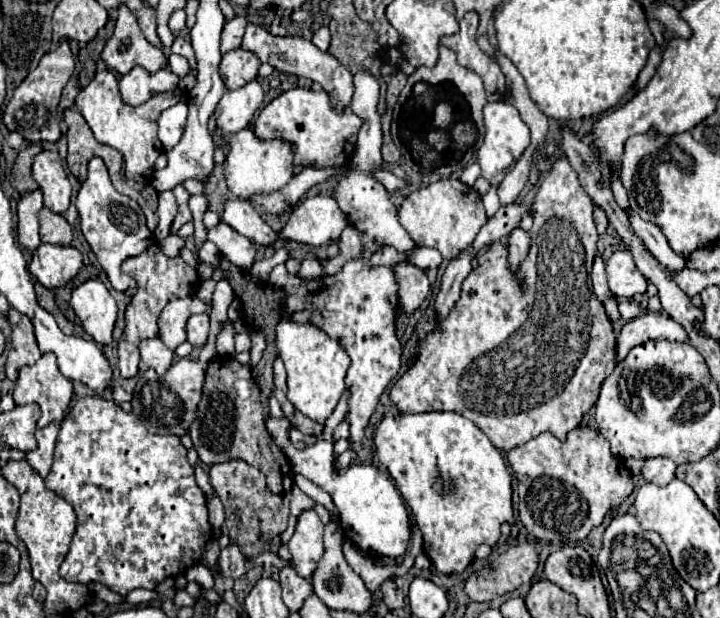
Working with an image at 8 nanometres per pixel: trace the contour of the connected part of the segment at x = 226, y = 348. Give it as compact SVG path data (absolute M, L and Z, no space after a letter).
M232 322L224 324L224 330L216 338L216 350L220 356L234 356L234 330Z

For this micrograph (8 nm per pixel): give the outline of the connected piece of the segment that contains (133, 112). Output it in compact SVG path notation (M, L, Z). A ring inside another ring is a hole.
M102 70L102 72L96 72L92 82L80 90L80 94L76 96L76 108L80 110L80 114L88 122L90 130L94 132L94 138L102 144L116 148L124 156L126 178L136 180L136 182L148 182L152 178L152 172L154 172L154 162L162 154L162 144L156 136L156 132L158 132L156 120L164 108L178 104L180 100L186 102L188 94L184 90L176 88L176 90L154 94L142 106L124 104L120 98L120 92L118 92L116 74L112 70Z

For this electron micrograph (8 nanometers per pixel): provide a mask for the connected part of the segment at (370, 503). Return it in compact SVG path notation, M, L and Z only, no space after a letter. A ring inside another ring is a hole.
M348 388L342 394L336 410L326 418L322 432L318 434L316 442L310 448L304 448L304 450L294 448L294 444L288 438L288 430L290 430L288 420L268 418L266 428L268 428L270 436L274 438L274 442L288 456L294 472L300 472L302 476L306 476L310 482L314 482L316 486L320 486L322 490L326 490L332 496L336 508L340 510L340 526L344 530L346 540L350 540L354 546L358 546L368 556L398 558L398 556L404 556L412 532L410 532L408 508L406 508L404 498L400 496L398 488L392 484L390 476L386 472L380 472L376 466L366 466L366 464L350 466L348 476L340 476L333 470L334 447L331 434L332 430L344 420L346 412L348 412L350 396L352 396L352 390Z

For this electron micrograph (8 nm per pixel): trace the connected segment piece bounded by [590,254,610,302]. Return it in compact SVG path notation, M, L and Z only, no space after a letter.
M600 254L594 258L594 268L592 268L590 276L592 276L592 284L594 284L594 292L596 292L598 300L606 302L610 288L608 288L608 280L606 280L606 272L604 272L604 260Z

